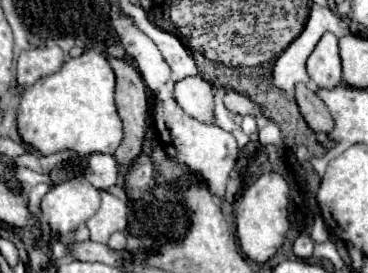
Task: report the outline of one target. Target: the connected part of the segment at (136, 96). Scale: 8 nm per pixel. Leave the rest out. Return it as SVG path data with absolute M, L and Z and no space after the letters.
M108 56L108 62L116 74L116 110L118 110L118 116L124 124L124 138L116 150L116 160L122 164L120 166L120 172L124 174L128 170L128 166L132 164L132 160L140 154L142 150L142 140L144 140L144 130L146 130L146 116L148 116L148 98L146 98L146 84L142 80L142 76L138 74L138 70L126 62L126 60L120 60L120 58L112 58Z

